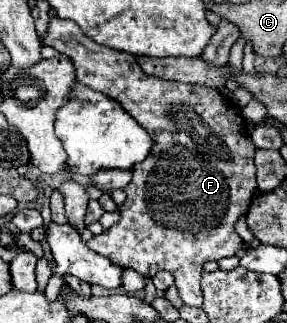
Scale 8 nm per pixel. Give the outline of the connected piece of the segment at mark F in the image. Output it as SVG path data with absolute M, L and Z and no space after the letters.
M60 17L50 19L48 39L42 39L42 43L68 55L76 67L78 81L94 91L116 99L142 127L146 127L154 141L148 159L132 167L132 181L124 189L128 197L120 207L120 221L112 229L94 235L88 241L88 247L124 269L132 267L148 279L152 279L160 271L172 273L182 301L190 307L200 307L202 289L200 279L196 277L200 277L202 273L202 263L232 257L238 249L242 249L244 241L234 231L234 223L248 213L250 199L258 189L254 167L256 147L252 147L252 139L244 129L240 109L212 87L164 81L144 75L134 55L98 45L96 41L80 33L76 23L64 21Z

